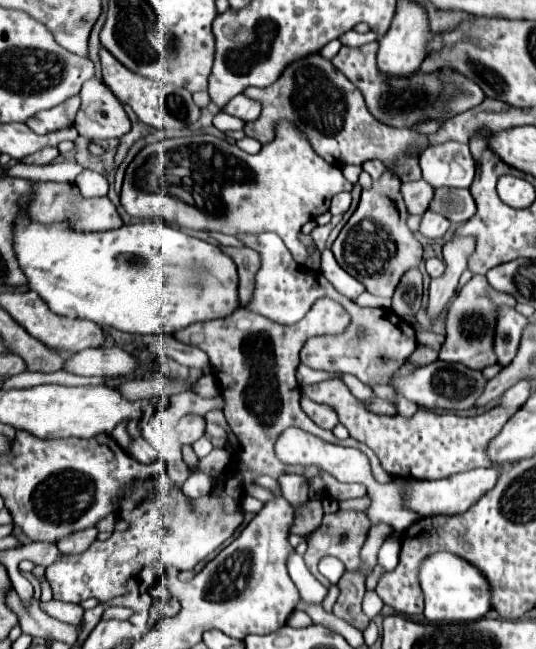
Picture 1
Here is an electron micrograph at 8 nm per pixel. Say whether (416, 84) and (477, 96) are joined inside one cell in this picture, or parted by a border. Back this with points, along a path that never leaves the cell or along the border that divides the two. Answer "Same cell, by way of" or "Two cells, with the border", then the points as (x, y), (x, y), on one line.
Same cell, by way of (445, 104)

